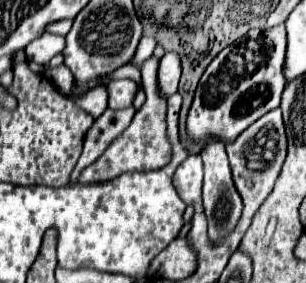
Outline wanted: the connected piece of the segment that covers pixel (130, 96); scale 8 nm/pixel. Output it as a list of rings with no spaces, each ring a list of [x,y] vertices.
[[[128,79],[104,81],[104,85],[108,87],[108,107],[110,109],[126,109],[132,105],[140,85],[136,85],[134,81]]]

